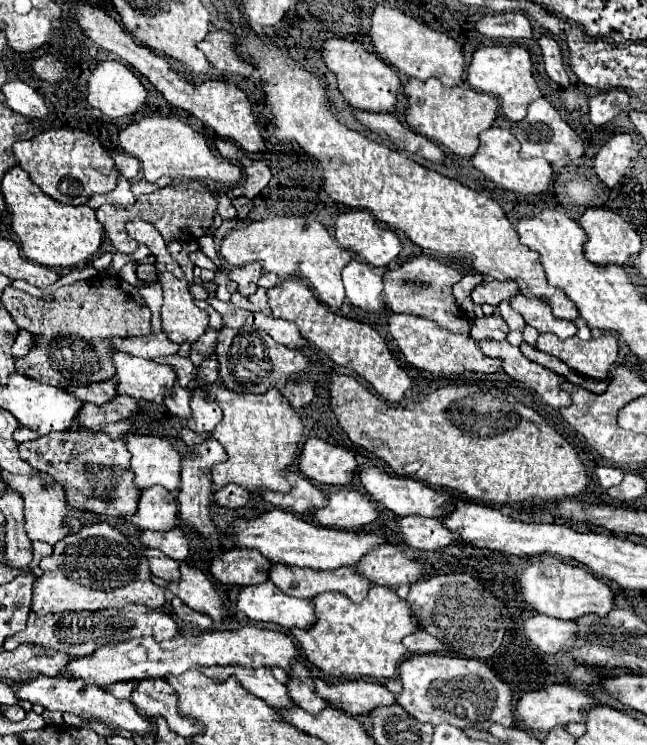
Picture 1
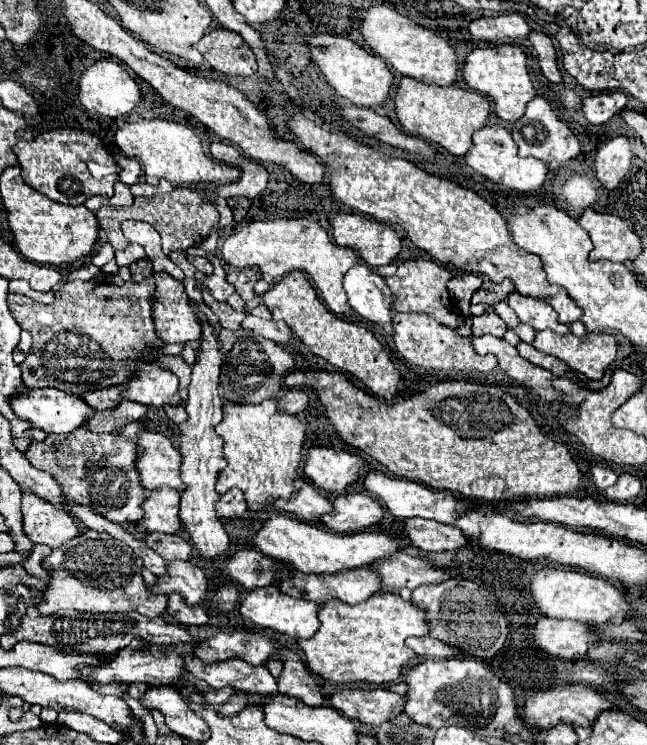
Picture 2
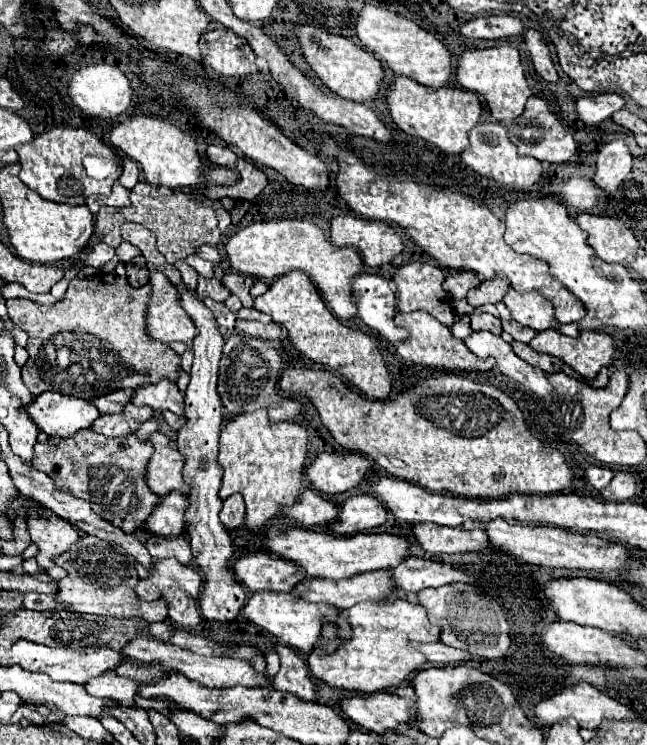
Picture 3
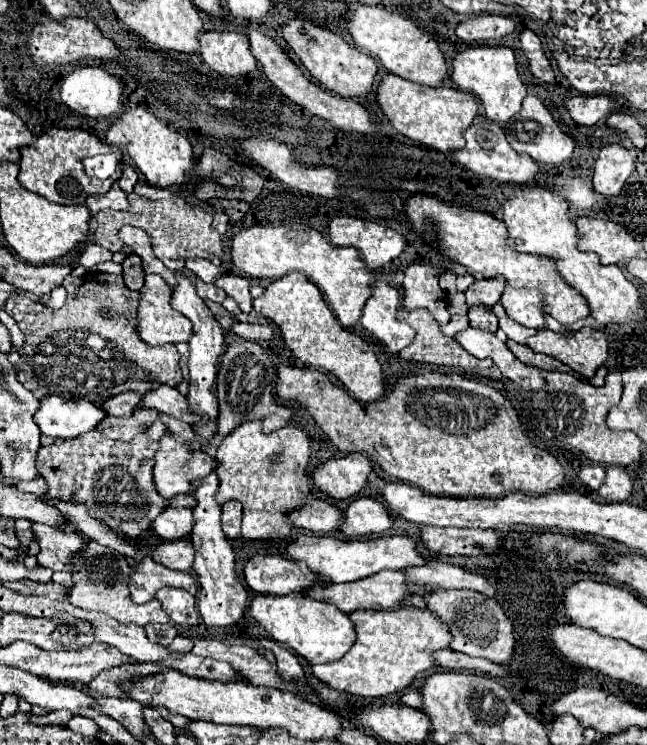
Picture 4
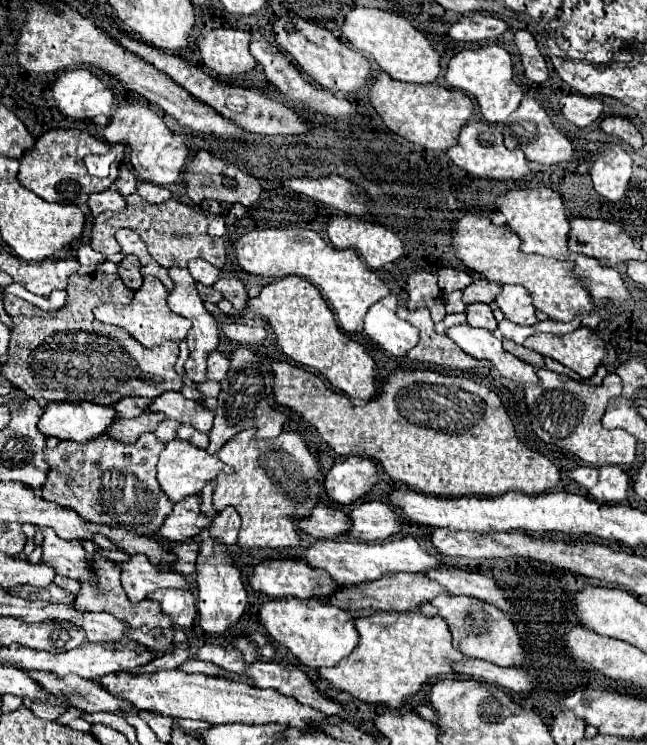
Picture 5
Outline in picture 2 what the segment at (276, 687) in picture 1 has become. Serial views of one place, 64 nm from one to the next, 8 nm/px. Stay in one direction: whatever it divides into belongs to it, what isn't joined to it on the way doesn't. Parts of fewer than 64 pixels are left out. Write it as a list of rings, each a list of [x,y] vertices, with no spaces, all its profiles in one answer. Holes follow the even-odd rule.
[[[182,654],[184,670],[190,672],[194,678],[204,680],[214,690],[224,686],[232,686],[242,692],[256,692],[256,694],[278,694],[276,680],[264,666],[252,666],[242,658],[230,658],[224,662],[202,662],[194,654]]]

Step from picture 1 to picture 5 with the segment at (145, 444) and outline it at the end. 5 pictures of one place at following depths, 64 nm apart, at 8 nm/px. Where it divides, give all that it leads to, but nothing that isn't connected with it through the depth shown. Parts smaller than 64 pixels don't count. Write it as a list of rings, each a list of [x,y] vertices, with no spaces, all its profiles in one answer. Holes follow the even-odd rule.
[[[180,438],[170,440],[164,448],[164,452],[160,454],[160,460],[158,460],[158,482],[172,502],[180,502],[186,496],[200,494],[200,490],[210,480],[214,480],[220,472],[232,474],[232,468],[226,466],[224,462],[220,462],[216,456],[210,456],[206,450],[196,448],[188,440],[180,440]]]

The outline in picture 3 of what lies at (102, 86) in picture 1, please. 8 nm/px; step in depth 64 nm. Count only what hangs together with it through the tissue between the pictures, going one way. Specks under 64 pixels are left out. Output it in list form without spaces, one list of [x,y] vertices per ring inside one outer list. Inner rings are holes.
[[[106,62],[92,64],[74,72],[68,82],[68,96],[88,116],[96,116],[96,118],[112,118],[116,114],[126,112],[132,106],[132,86],[128,78],[116,66],[110,66]]]

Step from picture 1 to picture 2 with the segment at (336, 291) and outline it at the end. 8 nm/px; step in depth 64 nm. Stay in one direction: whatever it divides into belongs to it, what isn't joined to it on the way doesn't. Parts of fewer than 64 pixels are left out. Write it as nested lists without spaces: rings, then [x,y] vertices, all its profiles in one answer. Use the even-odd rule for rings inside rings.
[[[276,218],[266,222],[252,222],[224,240],[222,258],[234,268],[256,268],[272,278],[282,278],[294,270],[300,270],[314,282],[314,288],[318,290],[322,302],[334,314],[342,316],[348,310],[342,278],[358,262],[358,256],[352,248],[334,244],[318,222],[306,218]]]

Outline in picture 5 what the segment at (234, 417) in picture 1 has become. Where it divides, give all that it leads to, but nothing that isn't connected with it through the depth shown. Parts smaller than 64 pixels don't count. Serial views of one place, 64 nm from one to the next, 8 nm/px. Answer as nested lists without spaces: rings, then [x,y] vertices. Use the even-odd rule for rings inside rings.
[[[252,428],[244,430],[220,448],[218,458],[224,464],[232,466],[234,474],[220,474],[216,478],[216,488],[214,488],[214,496],[212,496],[214,510],[222,512],[228,506],[236,508],[236,512],[240,514],[240,520],[242,520],[240,534],[238,534],[238,546],[242,550],[298,548],[300,546],[300,532],[298,532],[298,526],[294,522],[300,518],[308,518],[312,508],[320,502],[320,494],[322,494],[320,468],[318,468],[316,460],[312,458],[312,454],[308,452],[308,448],[298,432],[282,432],[280,436],[276,436],[272,440],[256,440],[254,432],[256,430],[252,430]]]

